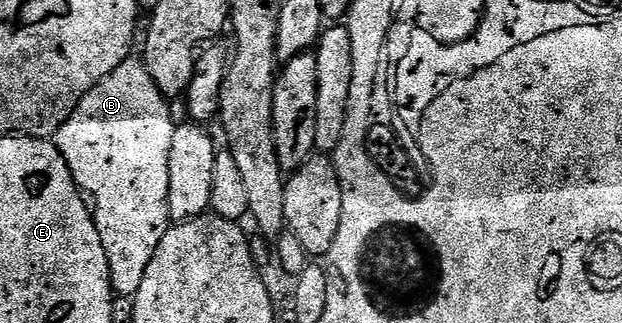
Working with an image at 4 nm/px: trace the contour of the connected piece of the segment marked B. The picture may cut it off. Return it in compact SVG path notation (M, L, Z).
M129 57L126 61L122 61L122 65L118 65L118 69L114 69L114 73L102 77L102 81L98 81L98 85L94 85L94 89L90 89L90 93L82 97L78 109L74 109L72 116L54 132L56 148L62 153L74 181L94 208L98 237L102 237L102 249L106 249L106 257L110 265L112 289L120 297L136 296L142 285L142 277L146 277L146 269L150 269L150 261L154 261L154 253L158 253L158 245L162 245L162 237L166 237L169 227L174 223L170 213L170 145L174 145L174 129L178 123L177 120L172 120L172 111L168 108L168 103L169 100L158 89L158 85L154 85L154 77L150 77L143 62L139 58Z

